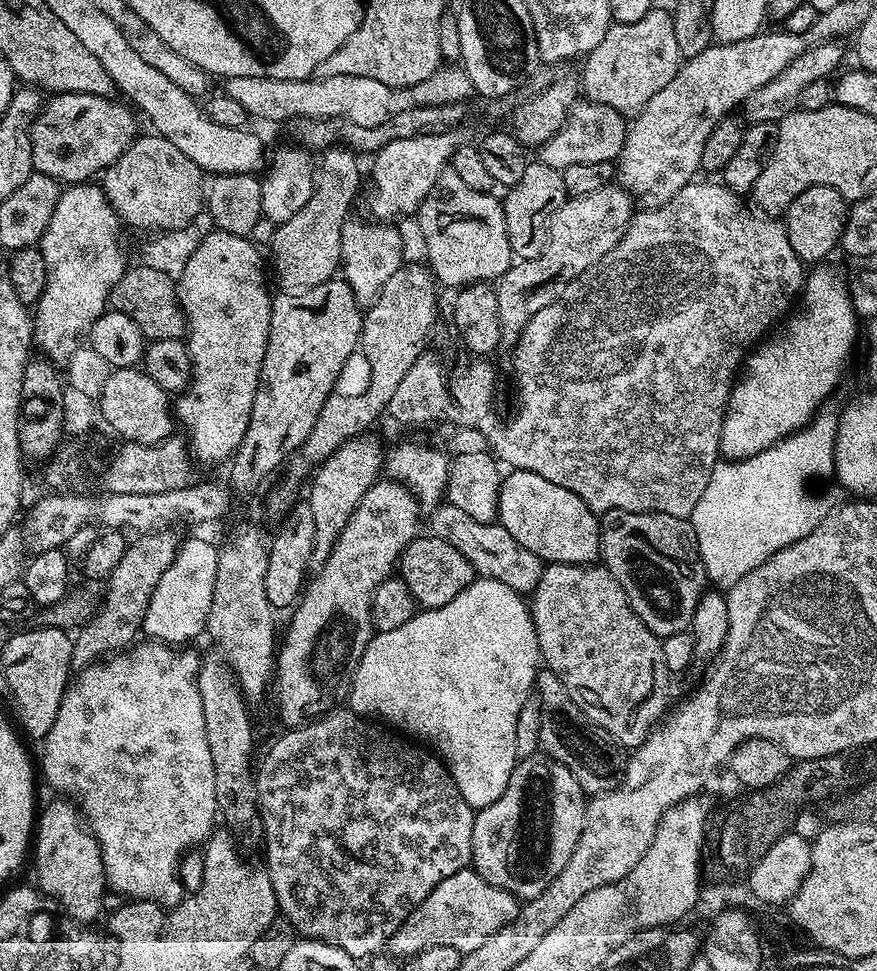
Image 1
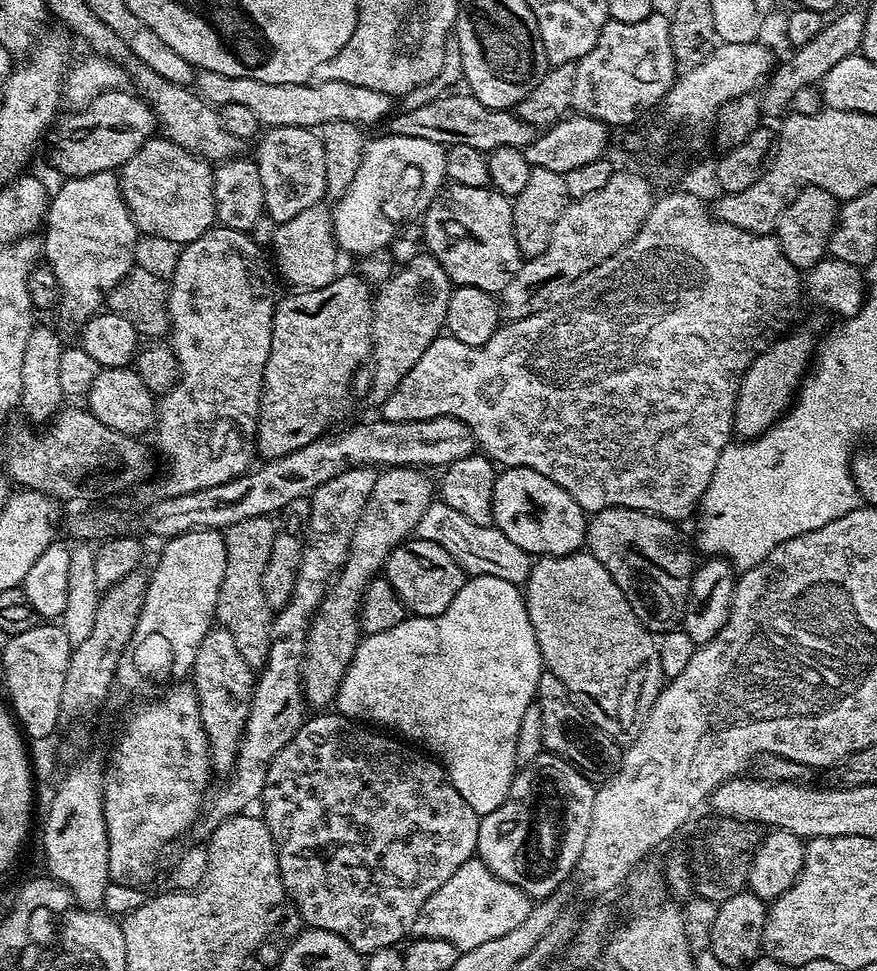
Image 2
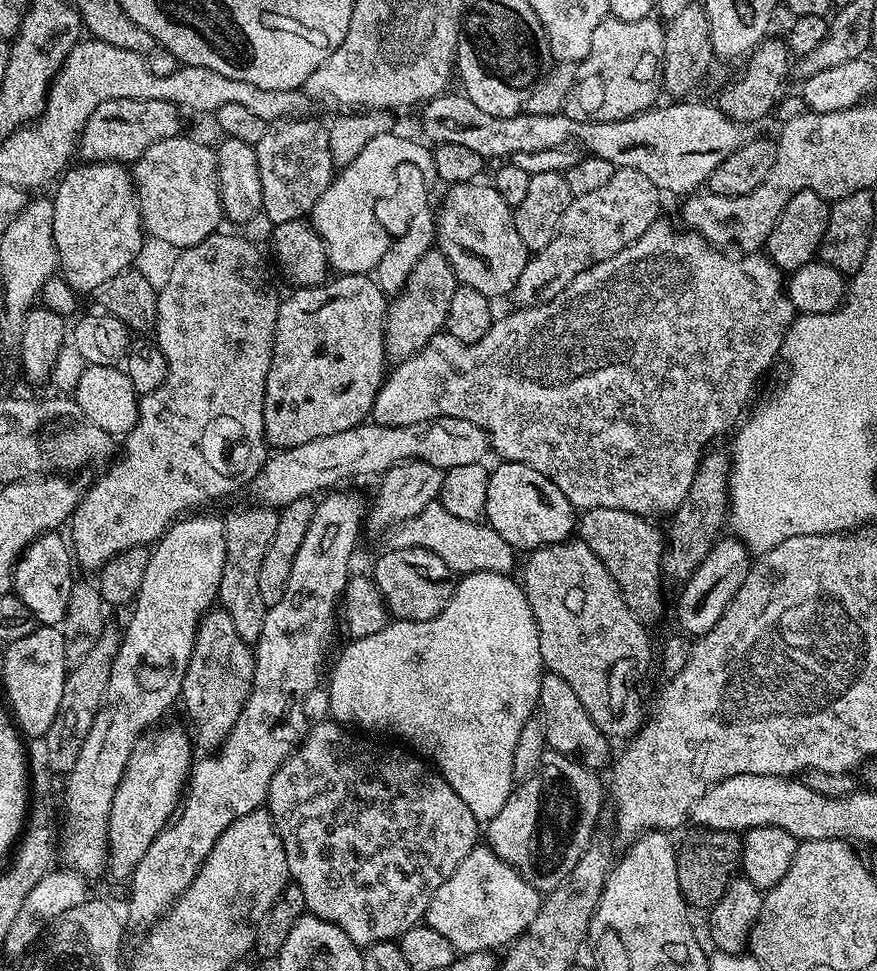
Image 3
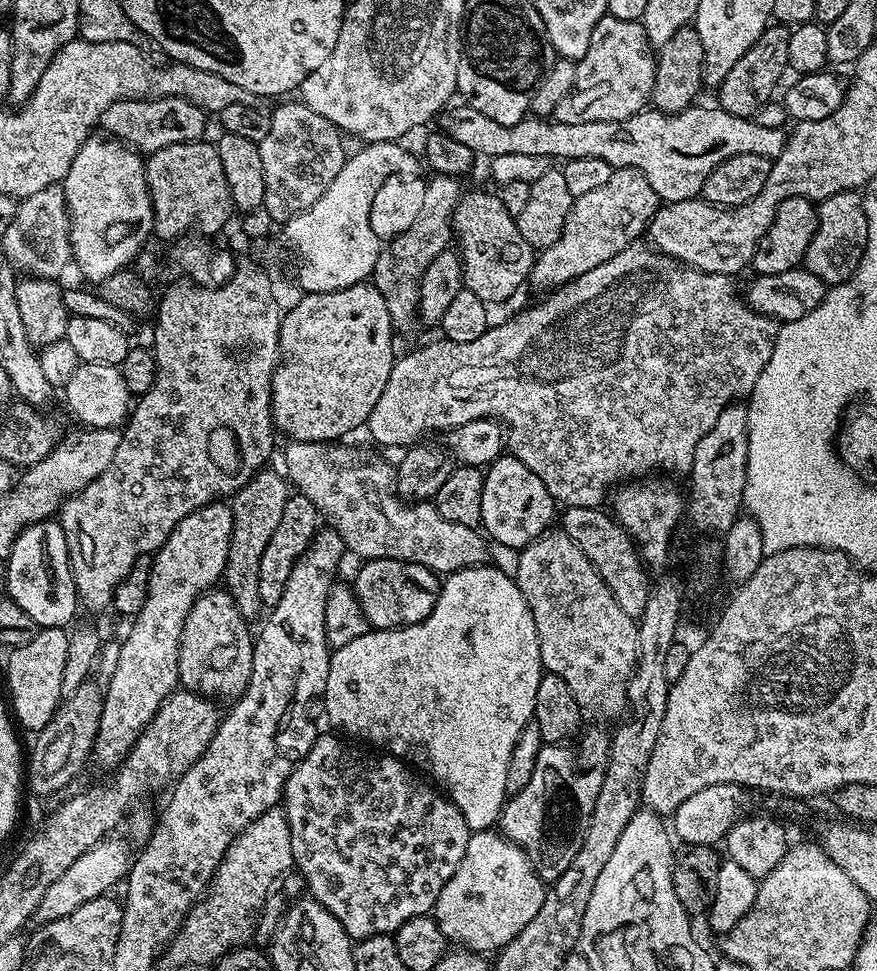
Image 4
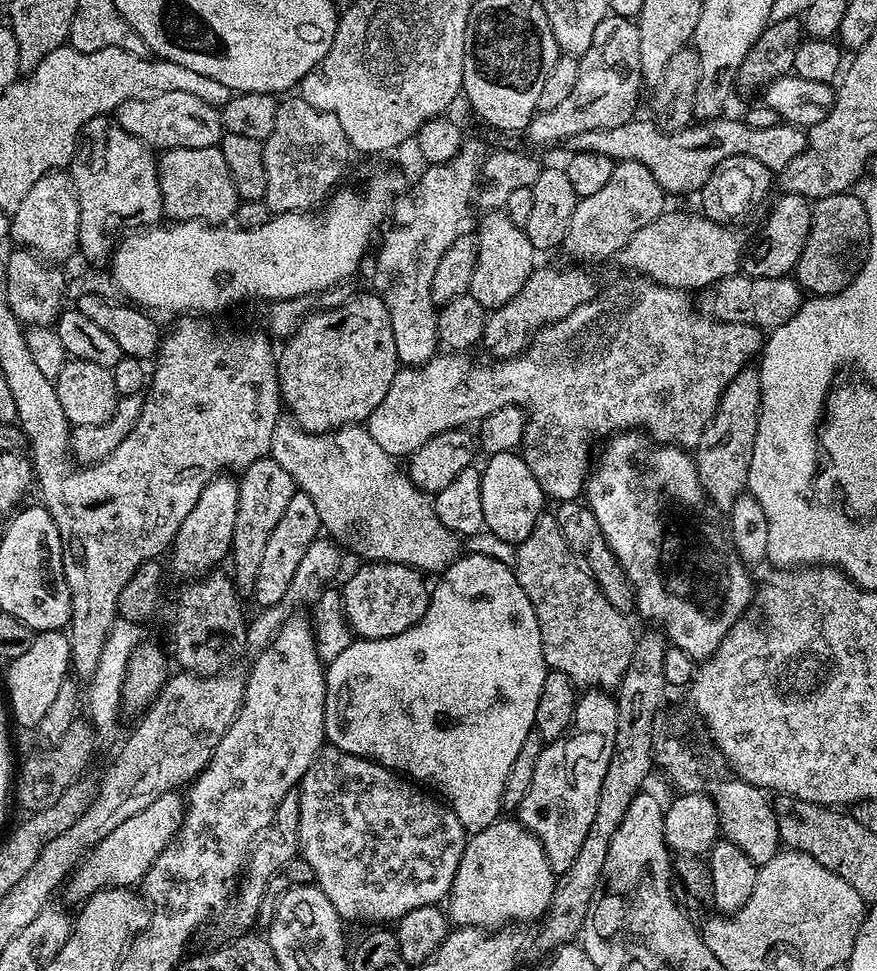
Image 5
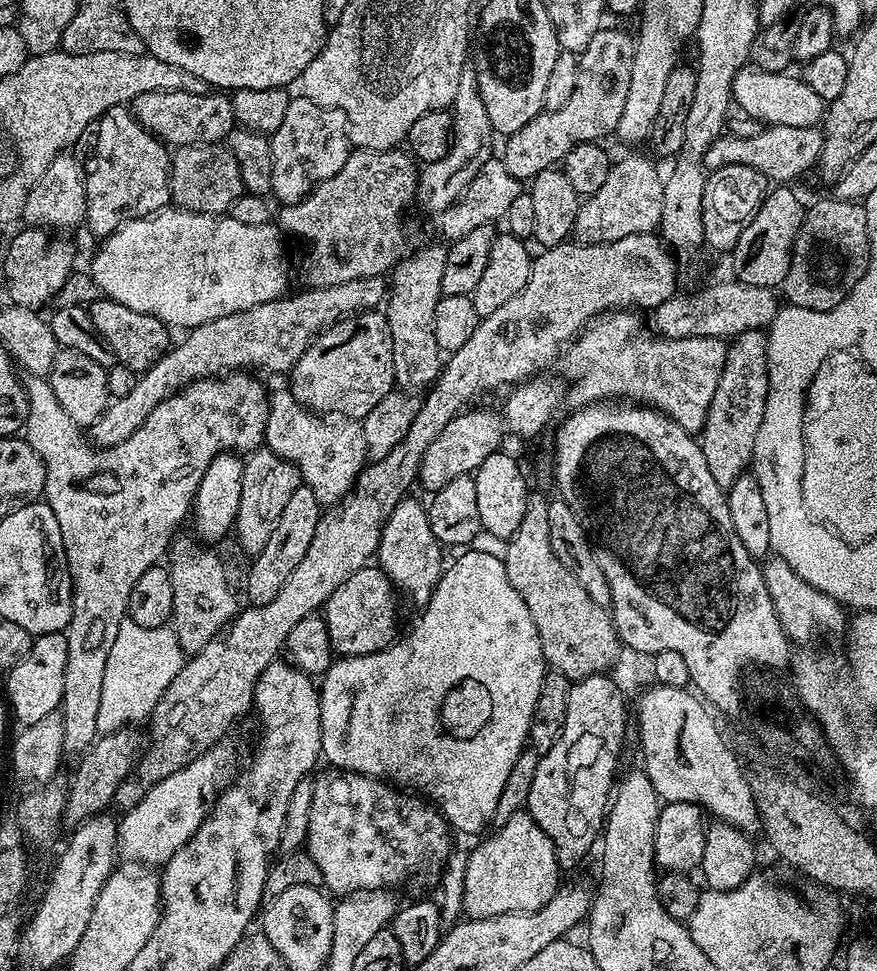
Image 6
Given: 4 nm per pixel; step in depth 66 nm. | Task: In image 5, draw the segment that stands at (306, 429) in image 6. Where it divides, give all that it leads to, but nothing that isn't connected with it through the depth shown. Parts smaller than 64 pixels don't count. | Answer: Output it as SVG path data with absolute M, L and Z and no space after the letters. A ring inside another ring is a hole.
M281 419L274 426L270 458L290 474L299 491L305 492L318 510L320 527L329 537L345 540L358 555L368 562L405 564L421 573L443 573L461 555L461 537L446 530L438 522L432 500L421 492L412 479L402 471L397 461L369 434L367 427L349 426L334 432L305 432L291 419Z

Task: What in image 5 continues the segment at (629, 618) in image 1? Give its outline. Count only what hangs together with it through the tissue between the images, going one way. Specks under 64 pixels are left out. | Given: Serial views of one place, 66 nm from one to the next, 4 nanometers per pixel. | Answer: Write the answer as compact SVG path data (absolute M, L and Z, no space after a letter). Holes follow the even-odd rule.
M545 514L538 518L534 530L515 549L514 571L522 590L534 606L538 618L544 662L553 672L566 674L580 690L616 690L632 661L637 633L628 625L629 617L619 612L600 592L592 573L568 547L560 533L555 515Z

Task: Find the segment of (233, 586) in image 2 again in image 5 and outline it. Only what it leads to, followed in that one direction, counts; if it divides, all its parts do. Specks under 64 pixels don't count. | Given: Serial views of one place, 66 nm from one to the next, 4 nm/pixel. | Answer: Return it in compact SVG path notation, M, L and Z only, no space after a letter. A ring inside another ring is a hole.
M271 458L256 460L239 473L238 483L238 518L234 522L234 538L232 539L232 551L230 553L230 575L240 590L251 589L252 583L258 578L258 569L262 562L266 542L270 539L270 533L274 526L282 519L282 513L290 503L290 498L298 491L295 482L274 462Z

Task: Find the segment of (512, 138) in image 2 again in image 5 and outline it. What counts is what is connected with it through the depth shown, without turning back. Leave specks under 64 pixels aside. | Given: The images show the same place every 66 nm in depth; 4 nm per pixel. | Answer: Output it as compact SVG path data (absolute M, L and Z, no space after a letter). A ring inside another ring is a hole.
M717 118L693 123L680 132L661 132L659 126L651 119L627 120L622 126L614 126L606 130L586 130L574 137L574 148L578 152L606 154L614 161L633 160L642 162L650 174L663 188L665 193L692 192L699 193L704 187L706 178L722 162L722 158L730 158L734 154L746 154L750 158L758 158L762 166L766 166L774 174L779 174L808 144L805 129L794 124L779 123L769 126L766 130L754 130L743 119L728 120Z

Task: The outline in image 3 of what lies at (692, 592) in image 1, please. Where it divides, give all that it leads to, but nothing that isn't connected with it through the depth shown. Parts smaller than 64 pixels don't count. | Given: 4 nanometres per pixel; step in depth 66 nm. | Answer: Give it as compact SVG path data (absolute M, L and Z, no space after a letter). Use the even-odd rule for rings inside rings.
M586 508L578 516L578 536L598 554L602 566L610 570L610 578L618 582L620 592L624 595L626 606L639 620L651 622L656 620L664 612L664 596L660 593L660 580L662 581L662 561L666 551L665 541L662 539L662 532L655 528L651 519L643 516L635 516L621 508Z

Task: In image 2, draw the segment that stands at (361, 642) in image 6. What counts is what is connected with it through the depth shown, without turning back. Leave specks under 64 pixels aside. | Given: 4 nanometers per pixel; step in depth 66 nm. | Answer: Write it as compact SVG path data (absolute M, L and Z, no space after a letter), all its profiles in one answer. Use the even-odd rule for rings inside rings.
M419 538L405 540L388 555L382 576L390 582L405 609L414 616L441 616L466 583L464 567L453 556L446 554L442 546Z

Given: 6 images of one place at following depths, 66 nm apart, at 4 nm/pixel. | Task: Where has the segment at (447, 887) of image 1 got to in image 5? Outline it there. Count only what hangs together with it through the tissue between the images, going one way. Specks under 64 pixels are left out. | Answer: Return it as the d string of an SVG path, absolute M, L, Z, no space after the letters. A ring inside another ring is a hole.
M501 818L486 826L486 830L471 833L465 839L462 862L458 862L452 888L446 897L446 915L453 925L485 930L516 926L519 925L516 924L519 920L539 921L552 904L552 896L557 887L557 873L552 871L536 835L529 828L525 828L519 819Z

